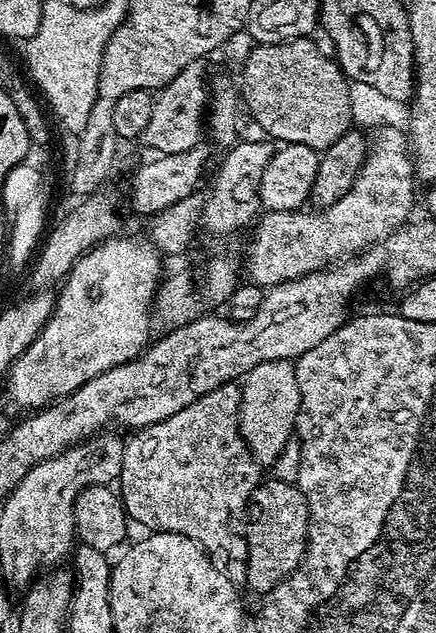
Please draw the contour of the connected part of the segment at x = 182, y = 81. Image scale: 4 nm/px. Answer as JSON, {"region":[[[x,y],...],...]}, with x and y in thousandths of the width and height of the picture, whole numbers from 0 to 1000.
{"region":[[[463,98],[433,101],[353,152],[351,185],[333,197],[323,226],[358,246],[424,242],[424,235],[459,231],[456,218],[470,213],[470,183],[479,174],[479,130],[466,120],[466,104]]]}

